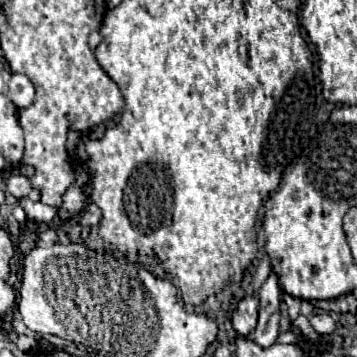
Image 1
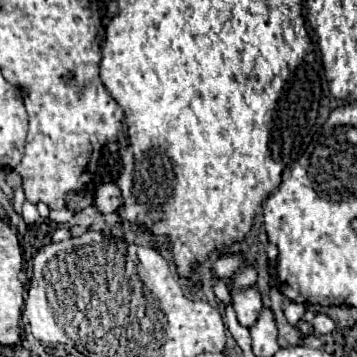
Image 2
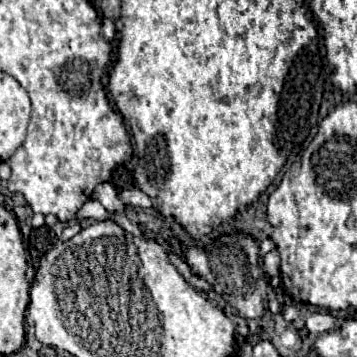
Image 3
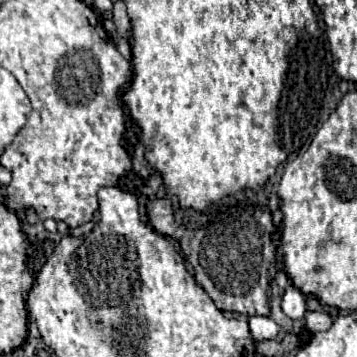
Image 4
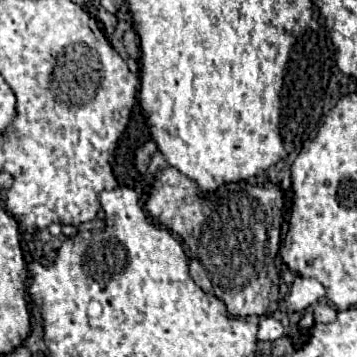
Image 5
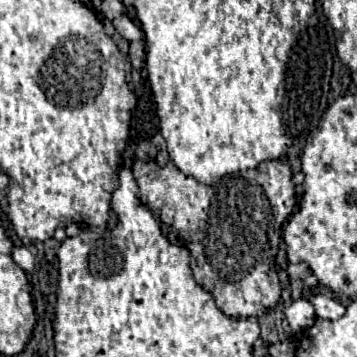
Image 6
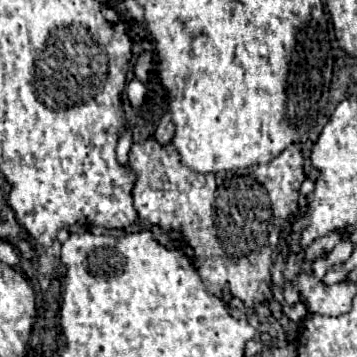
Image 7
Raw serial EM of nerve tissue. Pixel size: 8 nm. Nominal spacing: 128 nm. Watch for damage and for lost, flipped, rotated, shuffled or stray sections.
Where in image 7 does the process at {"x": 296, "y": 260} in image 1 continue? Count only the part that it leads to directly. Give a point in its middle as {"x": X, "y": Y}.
{"x": 352, "y": 194}

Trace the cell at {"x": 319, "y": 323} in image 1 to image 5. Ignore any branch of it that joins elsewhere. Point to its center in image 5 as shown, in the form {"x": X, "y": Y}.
{"x": 323, "y": 313}

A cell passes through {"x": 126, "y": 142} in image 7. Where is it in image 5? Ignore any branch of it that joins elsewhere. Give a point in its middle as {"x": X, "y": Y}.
{"x": 123, "y": 301}

